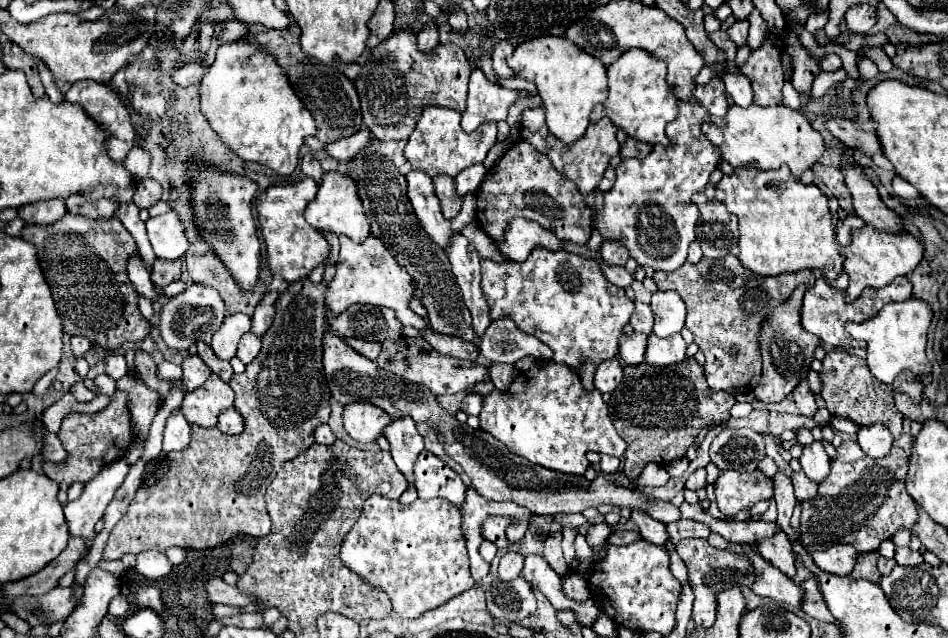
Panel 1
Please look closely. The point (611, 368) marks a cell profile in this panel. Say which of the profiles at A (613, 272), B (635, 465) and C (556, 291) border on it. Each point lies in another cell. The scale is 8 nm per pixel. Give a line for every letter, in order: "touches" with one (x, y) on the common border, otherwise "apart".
A: apart
B: touches (621, 380)
C: touches (597, 366)

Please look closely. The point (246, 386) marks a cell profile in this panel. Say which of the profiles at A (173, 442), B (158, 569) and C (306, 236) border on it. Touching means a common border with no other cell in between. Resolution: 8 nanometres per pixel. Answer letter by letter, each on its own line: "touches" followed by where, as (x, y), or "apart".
A: touches (189, 439)
B: touches (150, 549)
C: touches (297, 280)

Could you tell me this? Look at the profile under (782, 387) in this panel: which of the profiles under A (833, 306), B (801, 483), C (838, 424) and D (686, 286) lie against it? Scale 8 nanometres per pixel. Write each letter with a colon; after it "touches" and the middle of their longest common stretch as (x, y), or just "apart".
A: touches (801, 322)
B: apart
C: apart
D: touches (761, 330)

